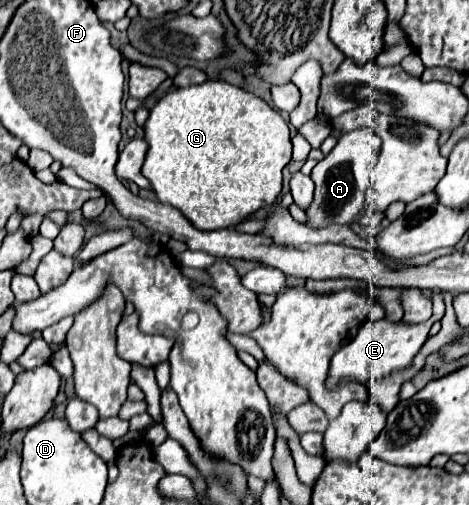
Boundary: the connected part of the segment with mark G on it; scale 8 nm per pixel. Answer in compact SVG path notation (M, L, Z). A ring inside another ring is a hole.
M207 80L201 86L179 88L151 108L145 122L149 152L143 176L151 182L157 198L181 210L199 230L221 230L239 226L253 212L273 204L283 188L283 168L291 160L289 126L261 98L223 80Z

